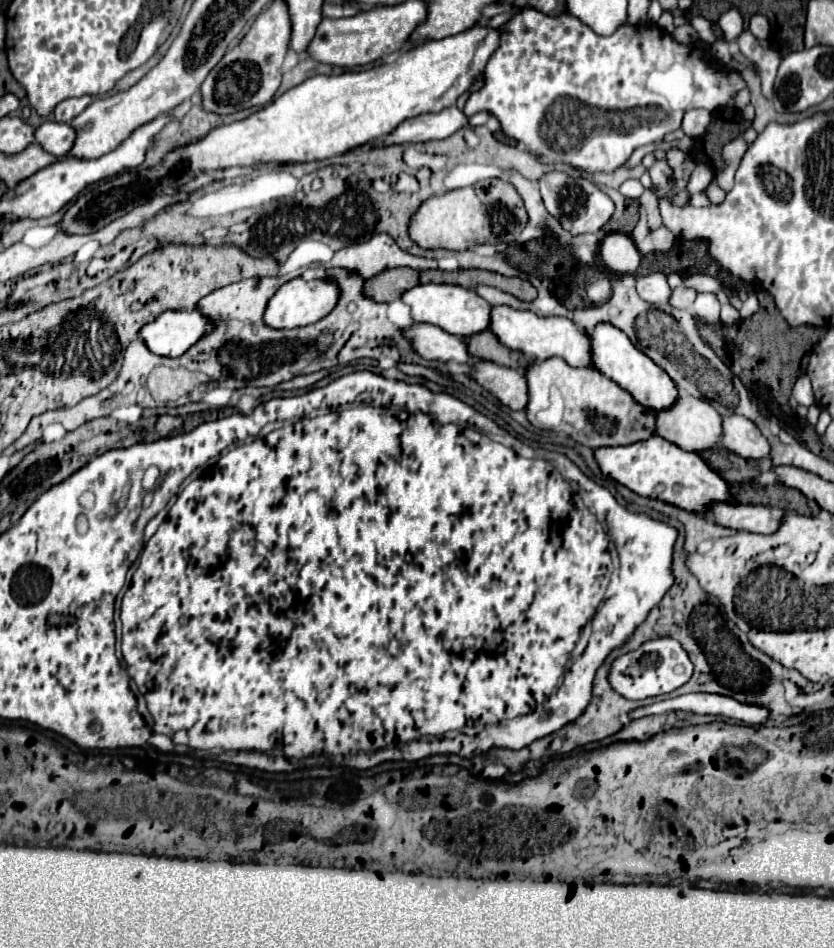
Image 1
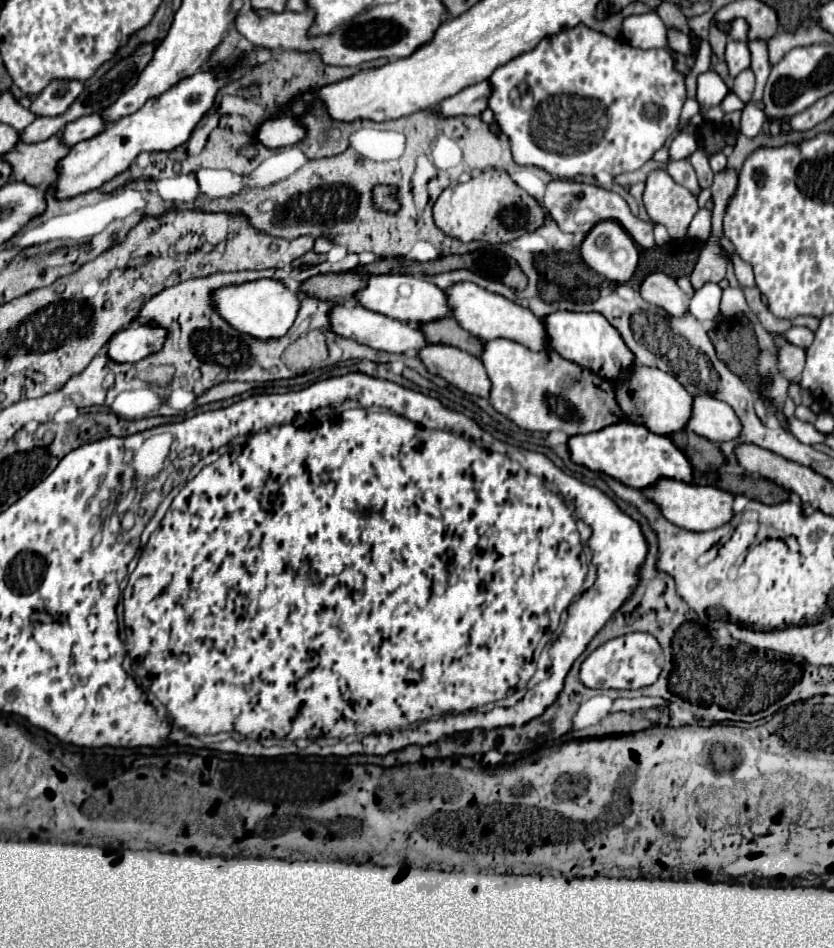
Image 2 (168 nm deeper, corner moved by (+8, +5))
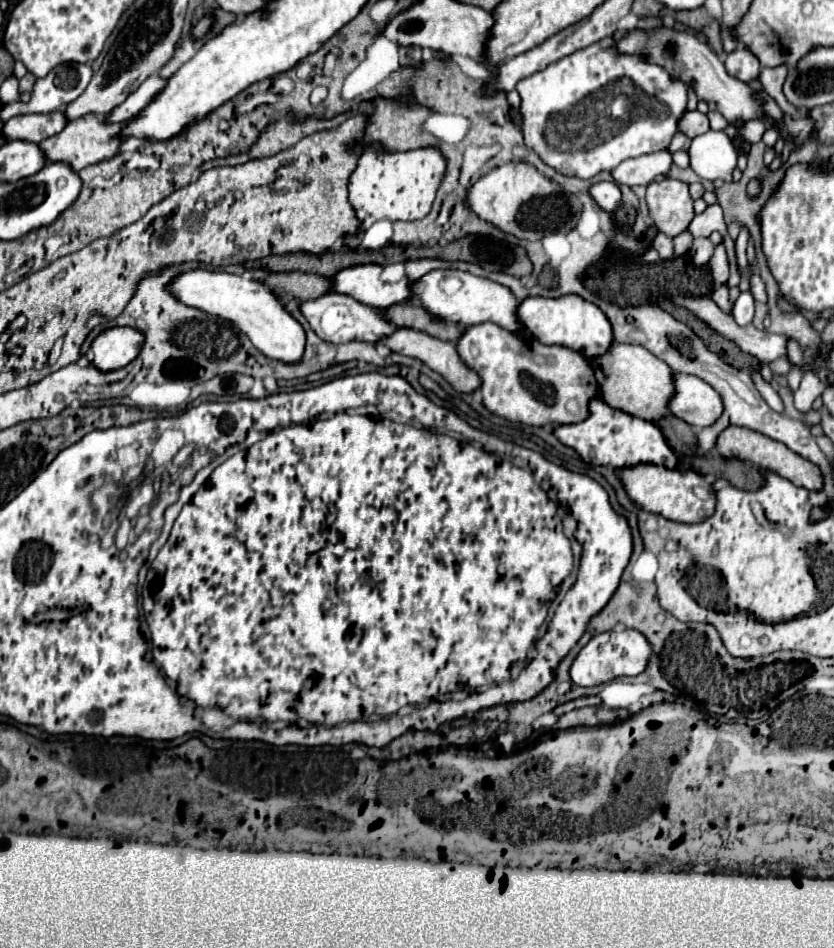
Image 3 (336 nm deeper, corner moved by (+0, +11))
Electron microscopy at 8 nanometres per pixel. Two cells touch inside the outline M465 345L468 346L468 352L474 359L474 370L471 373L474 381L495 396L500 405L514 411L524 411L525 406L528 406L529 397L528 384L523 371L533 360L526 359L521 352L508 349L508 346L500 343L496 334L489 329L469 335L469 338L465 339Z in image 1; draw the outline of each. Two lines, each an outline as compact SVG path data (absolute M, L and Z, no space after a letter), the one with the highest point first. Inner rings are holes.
M489 329L480 331L479 334L469 335L469 338L465 339L465 345L468 346L468 352L474 362L492 361L499 366L525 371L525 367L533 361L526 359L521 352L508 349L508 346L500 343L496 334Z
M477 361L471 376L504 405L514 411L528 406L528 384L521 369L499 366L495 362Z

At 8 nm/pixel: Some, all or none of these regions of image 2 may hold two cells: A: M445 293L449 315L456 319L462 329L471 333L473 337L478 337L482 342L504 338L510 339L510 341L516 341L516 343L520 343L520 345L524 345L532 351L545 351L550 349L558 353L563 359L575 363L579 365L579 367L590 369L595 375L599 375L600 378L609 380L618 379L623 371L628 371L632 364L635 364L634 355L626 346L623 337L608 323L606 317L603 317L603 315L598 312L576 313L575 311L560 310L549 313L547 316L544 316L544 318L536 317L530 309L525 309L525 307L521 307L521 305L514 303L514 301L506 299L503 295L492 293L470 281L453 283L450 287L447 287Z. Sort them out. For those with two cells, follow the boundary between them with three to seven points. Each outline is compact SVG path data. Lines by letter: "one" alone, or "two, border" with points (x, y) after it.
A: two, border (542, 318), (547, 345), (550, 348)

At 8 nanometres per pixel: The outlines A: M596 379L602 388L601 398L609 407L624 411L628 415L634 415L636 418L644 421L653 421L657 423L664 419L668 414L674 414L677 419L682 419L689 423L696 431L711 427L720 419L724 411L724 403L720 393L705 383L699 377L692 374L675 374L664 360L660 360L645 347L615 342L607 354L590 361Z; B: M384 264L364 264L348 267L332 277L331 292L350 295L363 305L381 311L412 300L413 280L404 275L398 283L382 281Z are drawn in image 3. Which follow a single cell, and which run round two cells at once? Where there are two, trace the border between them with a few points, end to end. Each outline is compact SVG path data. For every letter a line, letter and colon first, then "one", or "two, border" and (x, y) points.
A: two, border (675, 374), (673, 376), (675, 393), (671, 397), (668, 406), (671, 413)
B: one

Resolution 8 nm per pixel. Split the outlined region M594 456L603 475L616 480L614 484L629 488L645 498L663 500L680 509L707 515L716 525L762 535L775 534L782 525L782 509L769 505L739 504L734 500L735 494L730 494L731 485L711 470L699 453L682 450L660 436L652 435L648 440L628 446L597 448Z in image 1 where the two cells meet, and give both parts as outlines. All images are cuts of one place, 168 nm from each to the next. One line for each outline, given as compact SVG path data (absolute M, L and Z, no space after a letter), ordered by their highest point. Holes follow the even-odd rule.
M657 435L628 446L597 448L594 456L606 478L610 479L608 476L612 476L616 480L613 481L614 484L629 488L645 498L663 500L667 504L699 515L708 515L712 505L717 503L738 503L734 500L735 494L730 494L731 485L728 485L720 474L711 470L699 453L682 450Z
M717 503L712 505L707 516L722 527L769 535L780 530L782 515L782 509L769 505Z

